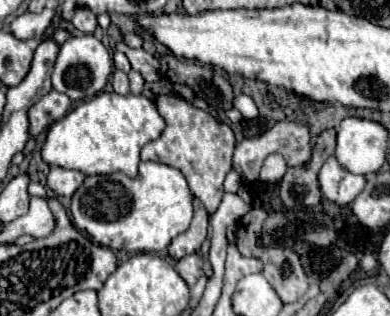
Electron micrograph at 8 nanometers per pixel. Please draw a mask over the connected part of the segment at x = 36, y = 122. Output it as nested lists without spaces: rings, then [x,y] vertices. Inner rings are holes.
[[[51,90],[47,96],[39,98],[27,112],[27,116],[29,116],[29,136],[35,138],[41,132],[45,132],[55,120],[59,120],[67,114],[69,106],[71,106],[69,96],[65,96],[57,90]]]

